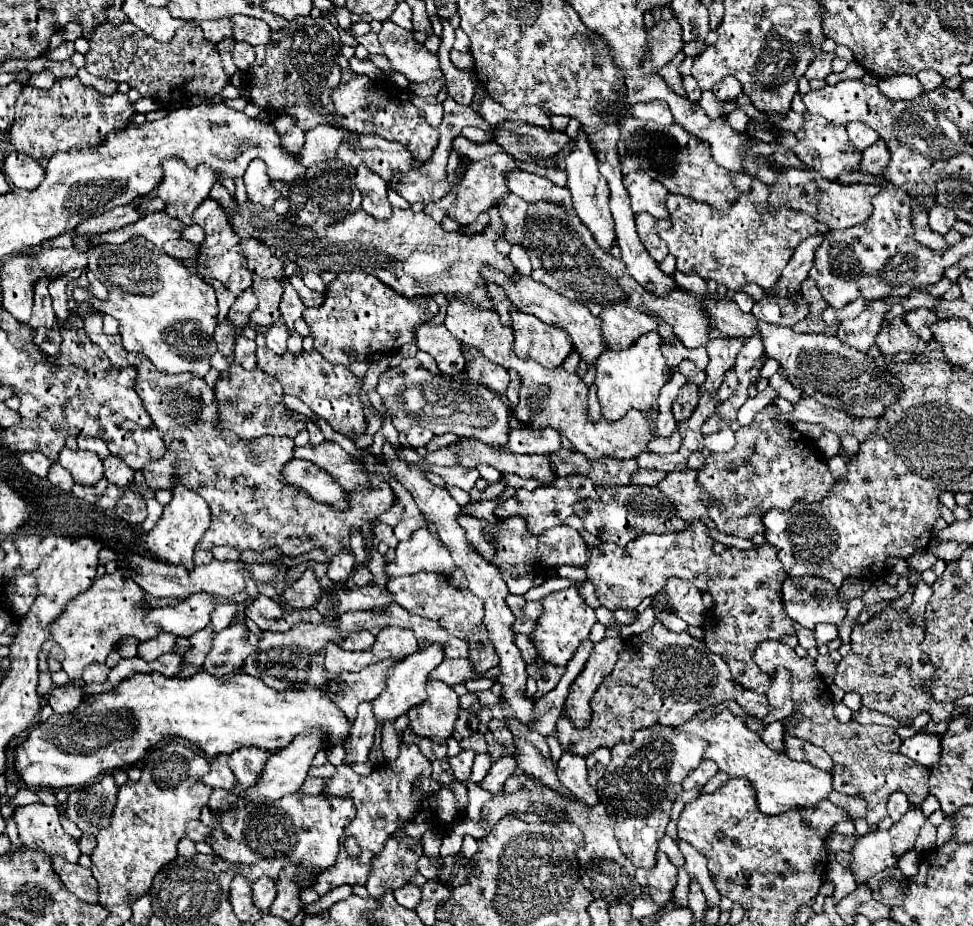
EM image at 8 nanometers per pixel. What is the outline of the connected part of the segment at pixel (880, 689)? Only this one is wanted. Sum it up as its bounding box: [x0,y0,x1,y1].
[833,580,953,722]

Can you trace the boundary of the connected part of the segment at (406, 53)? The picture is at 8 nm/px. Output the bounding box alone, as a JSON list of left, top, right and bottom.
[377,20,443,82]

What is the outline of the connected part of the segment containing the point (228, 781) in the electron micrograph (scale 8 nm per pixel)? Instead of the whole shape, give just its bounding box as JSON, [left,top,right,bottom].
[201,754,235,790]

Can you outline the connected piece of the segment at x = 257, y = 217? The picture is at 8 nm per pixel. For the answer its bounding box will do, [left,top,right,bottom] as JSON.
[227,202,517,296]

